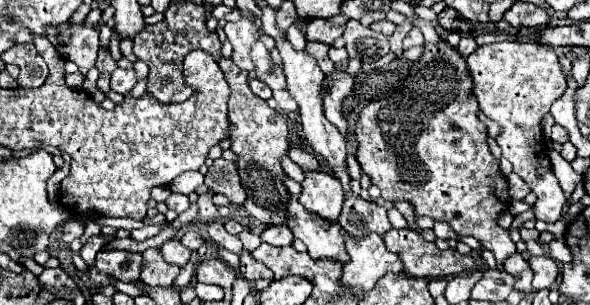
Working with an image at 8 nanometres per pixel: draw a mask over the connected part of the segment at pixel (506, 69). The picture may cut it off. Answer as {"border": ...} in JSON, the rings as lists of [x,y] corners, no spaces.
{"border":[[[496,42],[476,48],[476,52],[466,58],[466,64],[474,80],[472,94],[476,96],[480,110],[502,126],[502,132],[496,136],[502,156],[512,162],[514,172],[536,194],[536,202],[532,204],[536,220],[556,222],[562,214],[562,206],[566,204],[566,196],[552,172],[540,124],[550,112],[552,102],[566,90],[566,76],[556,52],[536,42]]]}

